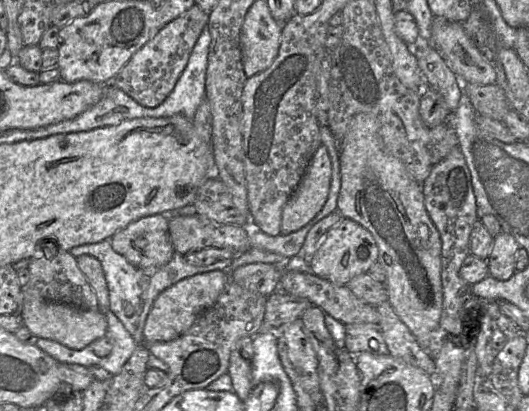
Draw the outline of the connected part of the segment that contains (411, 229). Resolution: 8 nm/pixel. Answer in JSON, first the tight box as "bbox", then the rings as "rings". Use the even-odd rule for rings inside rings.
{"bbox":[337,113,443,347],"rings":[[[359,113],[350,120],[339,149],[341,187],[337,210],[366,228],[378,246],[378,262],[385,270],[385,286],[394,312],[405,323],[423,347],[428,345],[429,334],[438,327],[443,303],[441,281],[441,239],[424,203],[422,185],[407,171],[396,157],[386,153],[380,136],[380,122],[373,113]]]}

